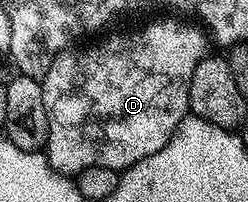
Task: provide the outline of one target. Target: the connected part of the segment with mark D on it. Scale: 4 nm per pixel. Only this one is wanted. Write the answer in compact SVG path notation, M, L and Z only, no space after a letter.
M157 23L154 27L109 35L86 47L77 45L56 55L41 80L49 118L47 158L53 170L66 177L76 177L88 167L106 167L121 173L151 157L151 153L159 153L186 118L191 77L211 44L210 36L197 27L164 27Z

